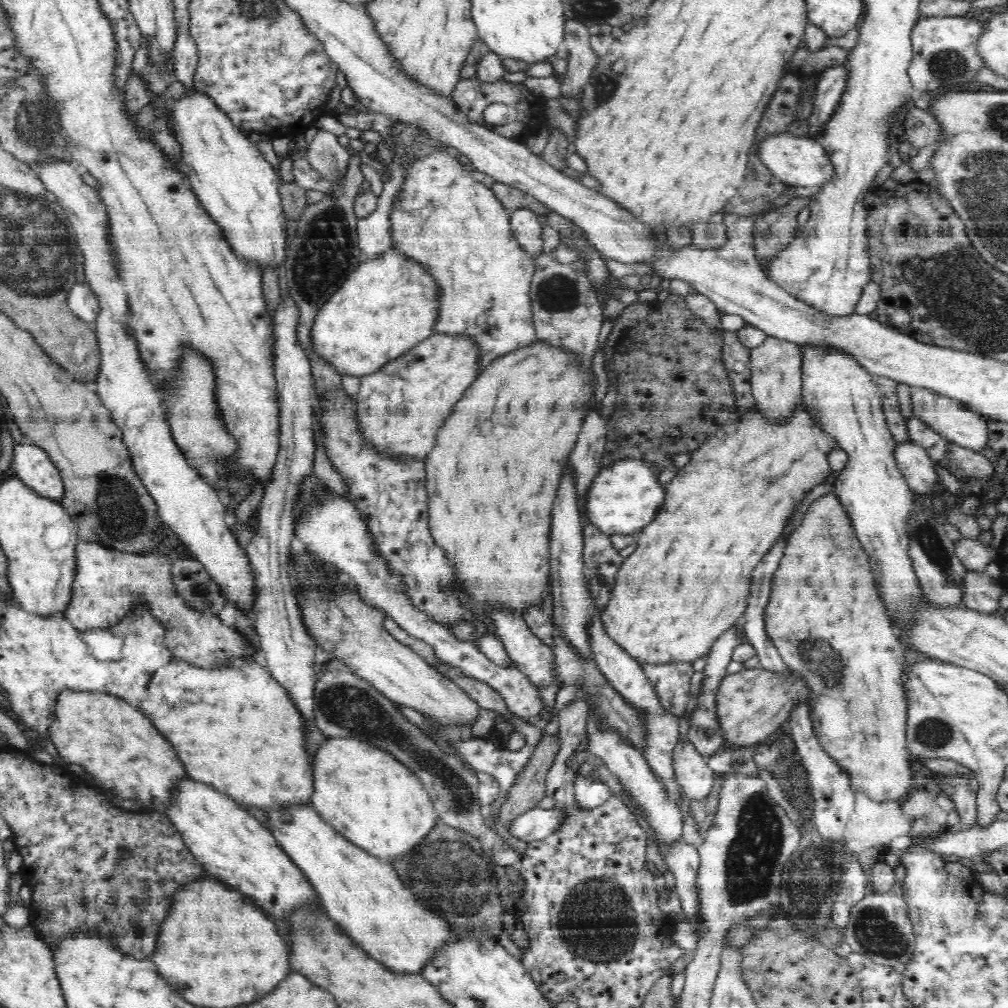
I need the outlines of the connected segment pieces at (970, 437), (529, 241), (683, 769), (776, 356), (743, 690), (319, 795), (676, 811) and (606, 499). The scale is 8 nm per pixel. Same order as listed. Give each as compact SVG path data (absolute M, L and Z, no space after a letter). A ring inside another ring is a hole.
M915 388L912 389L911 400L916 418L924 421L932 430L941 434L950 443L967 448L968 451L981 453L989 446L989 418L980 413L972 412L960 400L938 394L937 392Z
M517 208L510 212L511 229L522 249L536 257L543 252L539 216L528 208Z
M688 737L679 739L673 751L676 782L693 802L708 797L715 784L716 773L707 764Z
M766 337L763 344L750 349L751 389L755 407L759 413L773 420L786 420L795 410L802 390L802 363L805 352L798 344Z
M756 666L735 674L726 675L716 690L716 715L726 744L733 747L749 747L761 744L774 735L796 710L799 703L808 702L810 687L803 677L788 669L786 673L776 673L771 669Z
M330 738L314 761L311 805L350 842L385 861L410 852L438 822L422 782L388 752L354 738Z
M591 703L586 728L589 752L606 764L608 771L616 776L626 792L630 793L630 797L633 797L634 803L642 809L643 815L646 816L646 825L653 832L659 850L672 850L683 838L683 821L681 808L665 792L665 782L651 771L648 762L644 759L644 754L636 751L627 743L620 742L618 735L603 734L603 731L599 730Z
M626 459L603 467L586 494L588 521L608 534L630 535L652 523L665 503L665 485L658 481L653 465L638 459Z

